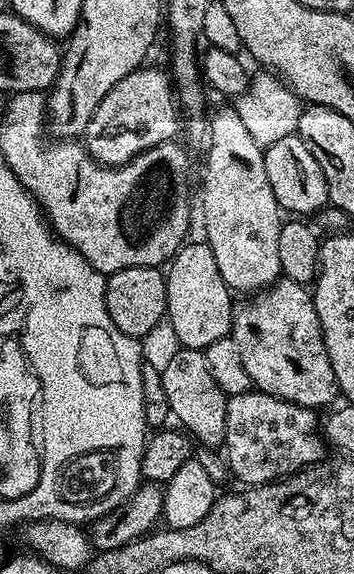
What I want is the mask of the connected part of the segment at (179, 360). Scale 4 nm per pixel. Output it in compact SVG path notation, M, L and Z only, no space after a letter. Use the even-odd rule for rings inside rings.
M177 347L176 353L160 368L162 387L166 389L168 411L175 423L192 437L197 445L219 449L226 438L226 402L228 397L214 382L210 366L199 348ZM180 423L180 424L179 424Z

